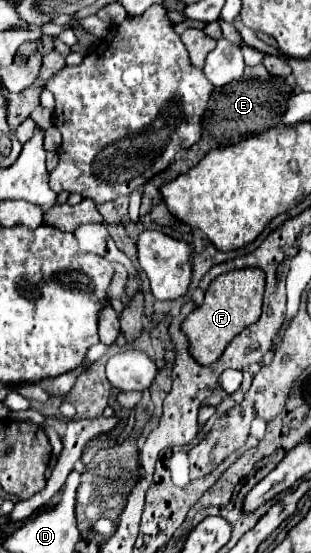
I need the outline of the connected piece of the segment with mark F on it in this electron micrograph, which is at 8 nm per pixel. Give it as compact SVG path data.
M258 268L234 270L218 276L216 282L206 290L202 306L198 306L180 326L188 338L190 356L202 366L210 366L212 362L216 362L230 344L230 340L260 318L262 296L264 296L264 272Z

